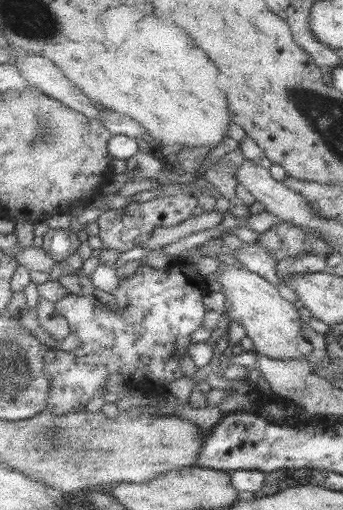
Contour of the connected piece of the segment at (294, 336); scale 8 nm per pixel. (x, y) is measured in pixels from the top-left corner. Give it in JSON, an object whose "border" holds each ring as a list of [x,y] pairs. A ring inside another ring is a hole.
{"border":[[[223,264],[221,272],[216,280],[224,290],[227,301],[227,313],[229,319],[239,323],[245,328],[247,336],[252,338],[255,348],[268,357],[276,359],[291,360],[301,358],[300,351],[300,333],[303,333],[305,339],[310,343],[313,353],[310,354],[310,360],[326,358],[326,339],[324,334],[316,333],[316,330],[308,324],[300,322],[298,307],[292,302],[284,300],[275,285],[262,275],[250,271],[248,268],[238,268],[234,265]]]}

